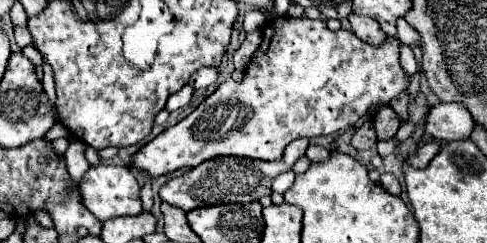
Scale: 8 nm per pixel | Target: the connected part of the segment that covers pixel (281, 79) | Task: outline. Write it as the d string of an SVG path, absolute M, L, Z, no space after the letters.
M279 18L281 26L265 28L265 50L257 50L249 62L243 82L223 82L209 98L205 98L187 118L175 126L163 130L157 138L147 142L139 152L131 156L137 170L149 176L163 176L179 168L195 168L205 160L217 156L243 156L257 160L279 160L289 142L297 138L325 136L349 128L367 114L371 104L389 104L403 88L409 86L409 78L399 66L399 44L395 38L387 38L383 46L371 46L359 40L353 32L327 30L325 22L309 18Z

